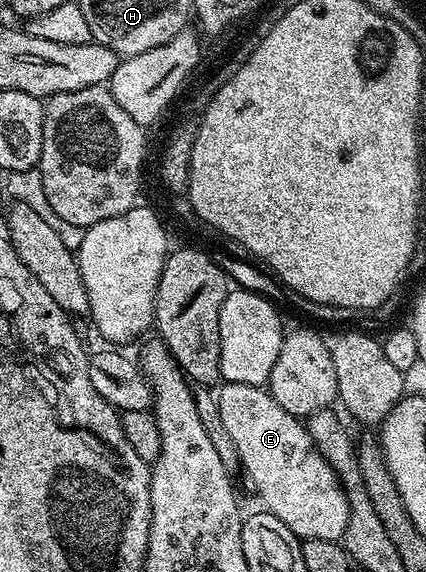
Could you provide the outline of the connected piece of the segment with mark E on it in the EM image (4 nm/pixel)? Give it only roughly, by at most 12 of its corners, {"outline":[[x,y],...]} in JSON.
{"outline":[[260,385],[217,390],[263,506],[341,542],[350,504],[305,424]]}

